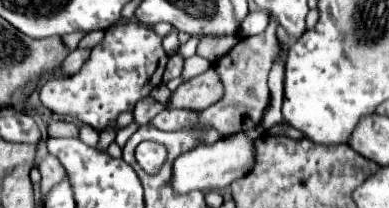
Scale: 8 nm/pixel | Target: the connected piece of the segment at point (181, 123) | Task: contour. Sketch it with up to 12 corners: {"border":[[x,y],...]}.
{"border":[[165,109],[151,121],[161,131],[191,129],[199,113]]}

